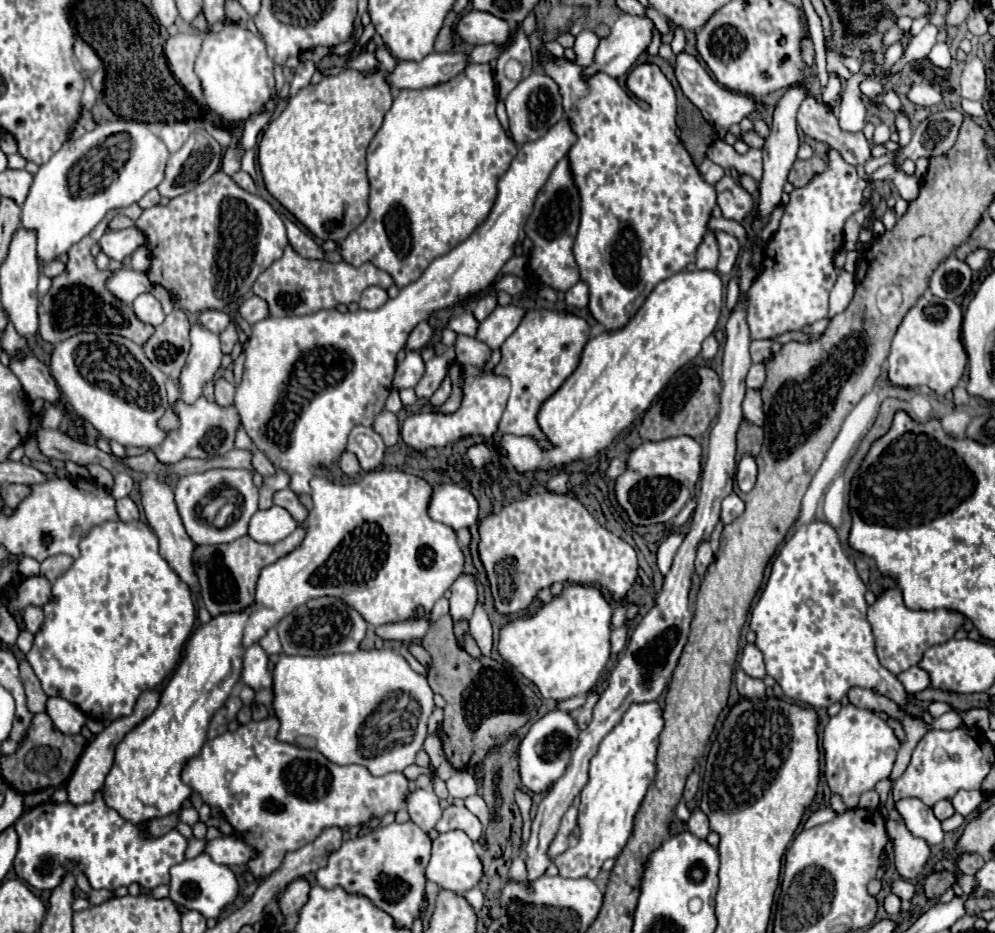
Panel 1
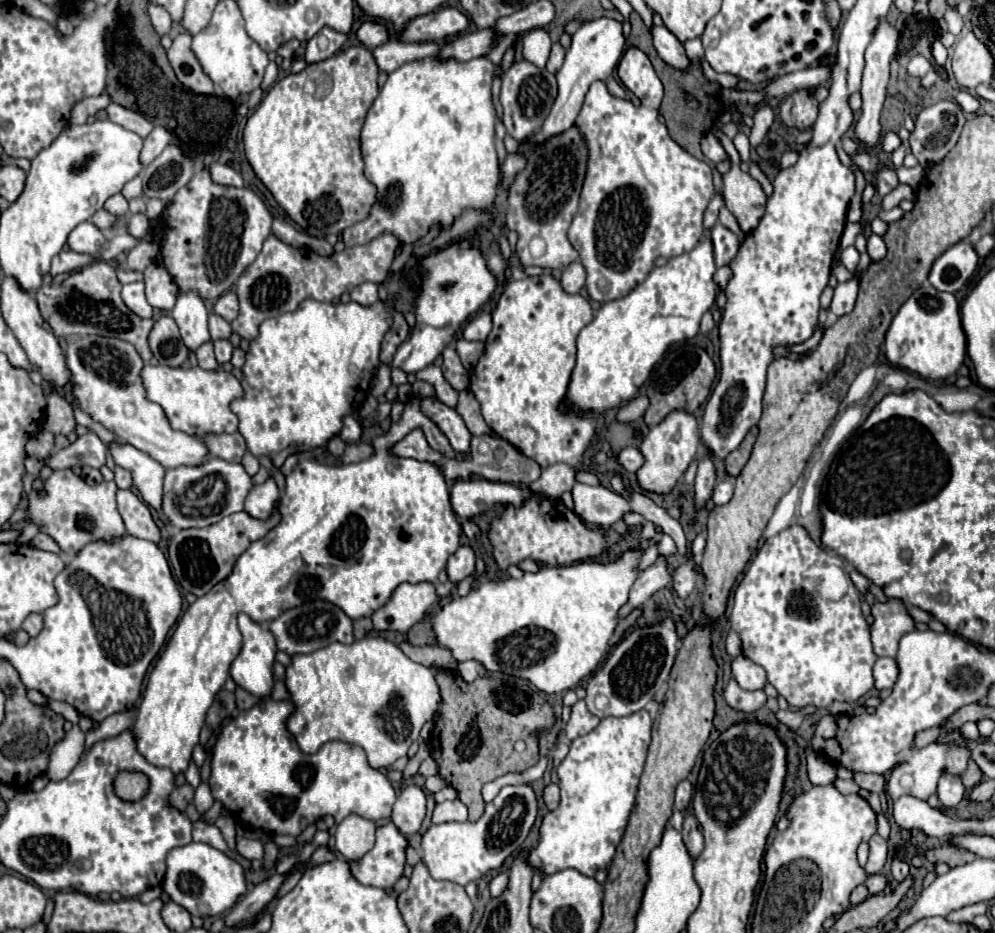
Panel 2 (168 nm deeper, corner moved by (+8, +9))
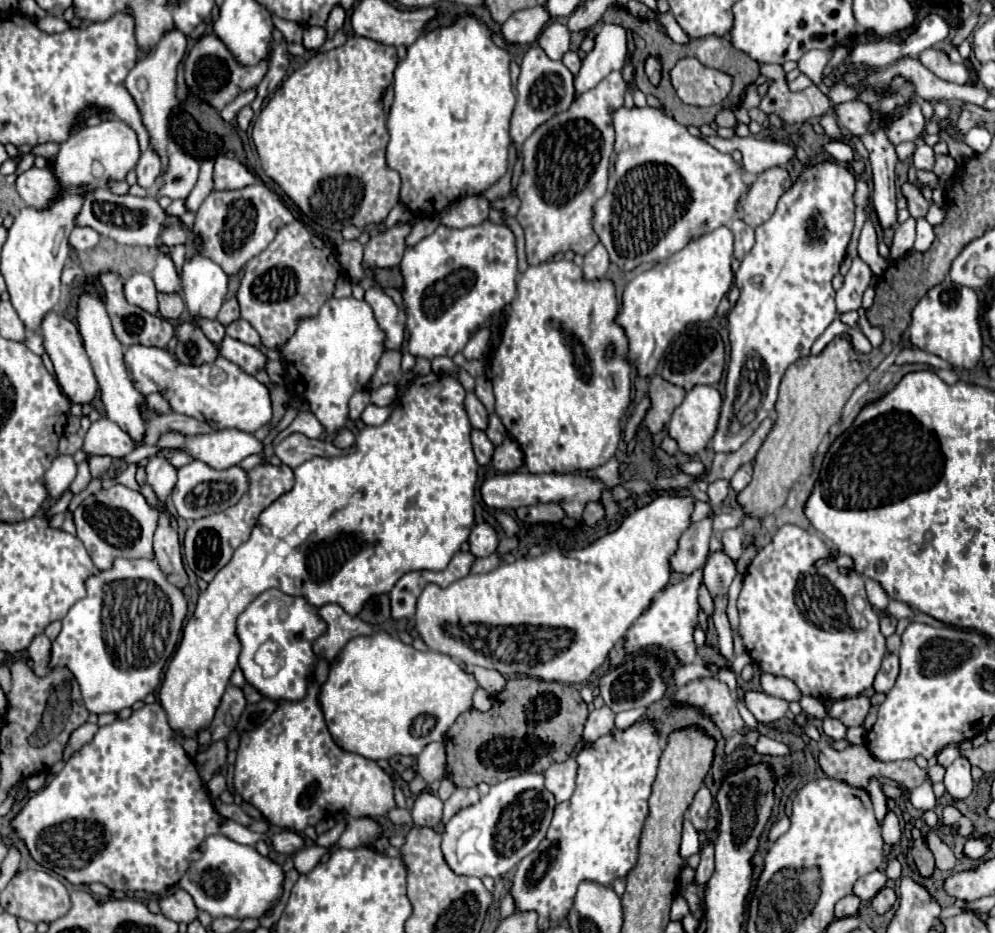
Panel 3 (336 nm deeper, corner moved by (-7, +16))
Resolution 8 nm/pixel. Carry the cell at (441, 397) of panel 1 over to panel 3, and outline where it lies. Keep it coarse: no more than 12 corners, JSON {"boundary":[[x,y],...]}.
{"boundary":[[471,432],[475,458],[487,466],[493,458],[495,446],[485,432]]}

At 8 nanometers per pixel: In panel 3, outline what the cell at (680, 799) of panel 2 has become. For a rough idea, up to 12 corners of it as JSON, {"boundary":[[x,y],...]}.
{"boundary":[[701,786],[689,806],[697,832],[707,830],[707,812],[713,796]]}

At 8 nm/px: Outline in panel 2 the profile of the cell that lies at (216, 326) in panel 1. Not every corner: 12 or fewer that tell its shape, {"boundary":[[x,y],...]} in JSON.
{"boundary":[[216,313],[208,315],[212,341],[228,339],[230,323]]}

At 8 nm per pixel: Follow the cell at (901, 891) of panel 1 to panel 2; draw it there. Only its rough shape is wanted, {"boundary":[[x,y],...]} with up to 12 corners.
{"boundary":[[886,875],[868,877],[866,883],[870,895],[878,895],[890,885]]}

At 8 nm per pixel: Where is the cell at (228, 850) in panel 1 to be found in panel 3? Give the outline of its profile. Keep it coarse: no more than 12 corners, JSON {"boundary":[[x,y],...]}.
{"boundary":[[291,830],[271,836],[281,854],[293,854],[305,846],[305,838]]}

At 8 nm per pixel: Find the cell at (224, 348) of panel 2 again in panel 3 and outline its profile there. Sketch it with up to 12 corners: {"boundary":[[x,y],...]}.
{"boundary":[[229,336],[221,340],[223,358],[255,376],[267,356],[259,348]]}

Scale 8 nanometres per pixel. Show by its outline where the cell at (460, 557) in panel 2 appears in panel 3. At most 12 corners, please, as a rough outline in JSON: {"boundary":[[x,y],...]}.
{"boundary":[[487,522],[471,528],[473,556],[489,556],[499,544],[497,530]]}

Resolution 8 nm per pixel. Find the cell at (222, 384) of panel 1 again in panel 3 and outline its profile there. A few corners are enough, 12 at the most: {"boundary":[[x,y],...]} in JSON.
{"boundary":[[193,318],[203,334],[217,346],[225,336],[225,328],[217,320]]}

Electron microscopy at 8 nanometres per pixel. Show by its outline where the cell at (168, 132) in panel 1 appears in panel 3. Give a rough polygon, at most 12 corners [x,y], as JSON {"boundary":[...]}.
{"boundary":[[151,148],[141,154],[135,172],[141,188],[151,188],[161,164]]}

